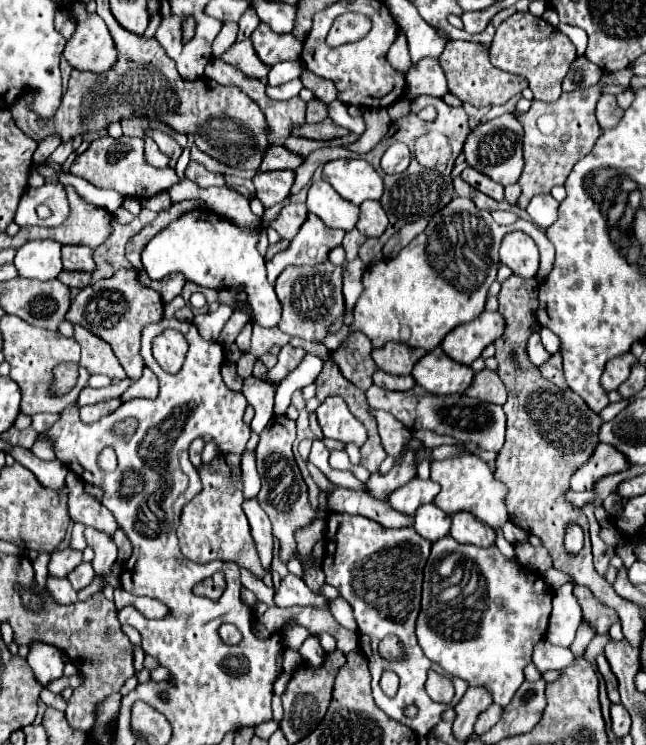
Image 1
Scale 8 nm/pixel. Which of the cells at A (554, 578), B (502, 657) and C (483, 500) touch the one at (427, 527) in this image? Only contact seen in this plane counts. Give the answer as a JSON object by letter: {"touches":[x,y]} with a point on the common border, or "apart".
{"A":"apart","B":{"touches":[441,538]},"C":{"touches":[441,509]}}

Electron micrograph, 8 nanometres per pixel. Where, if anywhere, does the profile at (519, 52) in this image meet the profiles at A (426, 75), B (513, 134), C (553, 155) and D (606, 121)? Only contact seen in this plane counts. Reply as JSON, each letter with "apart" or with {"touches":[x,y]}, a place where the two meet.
{"A":"apart","B":"apart","C":{"touches":[548,101]},"D":"apart"}

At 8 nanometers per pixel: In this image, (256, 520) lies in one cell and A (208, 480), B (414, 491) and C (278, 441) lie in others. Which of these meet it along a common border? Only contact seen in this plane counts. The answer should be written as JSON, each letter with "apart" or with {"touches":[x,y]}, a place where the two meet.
{"A":{"touches":[252,538]},"B":"apart","C":{"touches":[266,515]}}

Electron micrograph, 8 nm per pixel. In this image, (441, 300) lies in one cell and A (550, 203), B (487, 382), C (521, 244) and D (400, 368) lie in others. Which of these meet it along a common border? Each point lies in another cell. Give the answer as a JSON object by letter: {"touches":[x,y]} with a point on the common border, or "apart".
{"A":{"touches":[537,225]},"B":"apart","C":{"touches":[530,238]},"D":{"touches":[402,343]}}

